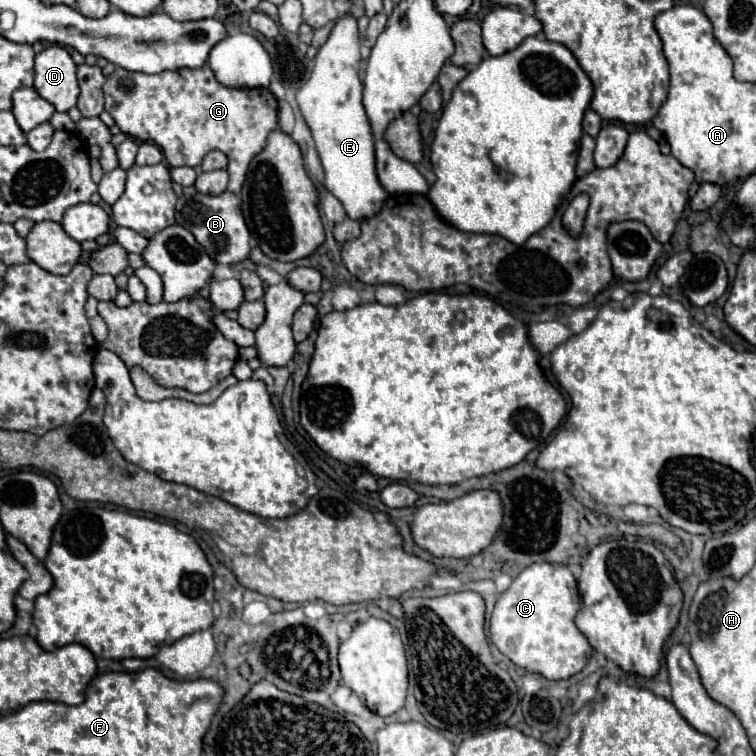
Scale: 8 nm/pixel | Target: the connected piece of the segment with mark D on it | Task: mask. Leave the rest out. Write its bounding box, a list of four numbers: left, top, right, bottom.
[34,45,80,111]

